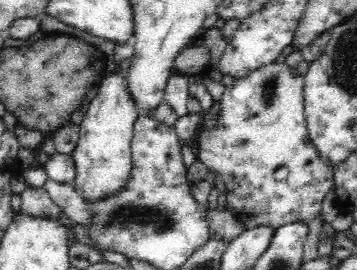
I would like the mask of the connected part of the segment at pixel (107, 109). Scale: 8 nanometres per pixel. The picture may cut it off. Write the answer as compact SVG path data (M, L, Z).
M110 74L101 80L98 96L95 96L83 117L80 126L80 140L72 152L76 165L74 180L76 191L87 204L96 197L105 197L121 191L129 179L132 168L131 140L135 120L140 116L135 98L131 96L126 74Z

